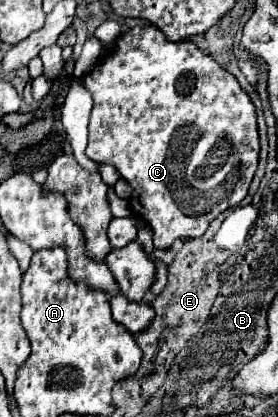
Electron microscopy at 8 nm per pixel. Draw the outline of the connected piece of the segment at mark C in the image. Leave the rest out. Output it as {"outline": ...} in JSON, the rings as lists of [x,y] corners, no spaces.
{"outline":[[[156,26],[130,28],[118,38],[116,52],[94,66],[82,84],[94,98],[86,156],[114,166],[130,182],[130,212],[152,228],[156,248],[168,248],[176,238],[202,236],[218,214],[244,200],[260,152],[254,104],[238,80],[194,42],[166,40]]]}

